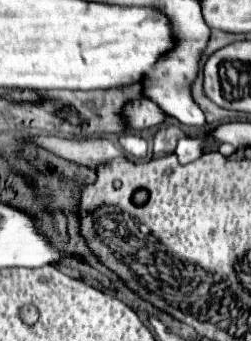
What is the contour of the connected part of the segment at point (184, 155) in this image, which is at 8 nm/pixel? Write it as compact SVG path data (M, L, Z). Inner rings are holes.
M185 137L179 141L177 145L177 157L179 157L179 163L189 163L189 161L195 161L201 157L201 147L203 147L203 141L201 139L191 139L191 137Z

